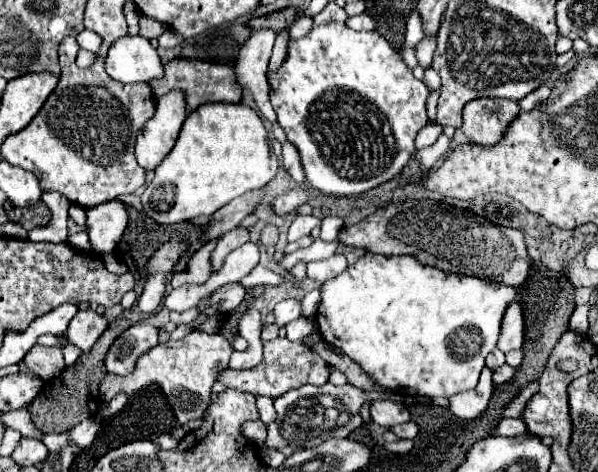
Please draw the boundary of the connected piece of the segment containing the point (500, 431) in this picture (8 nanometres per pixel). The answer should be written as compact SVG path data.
M503 417L495 429L497 435L503 435L503 437L513 437L513 435L525 435L527 433L527 425L521 417L517 419L511 419L511 417Z

